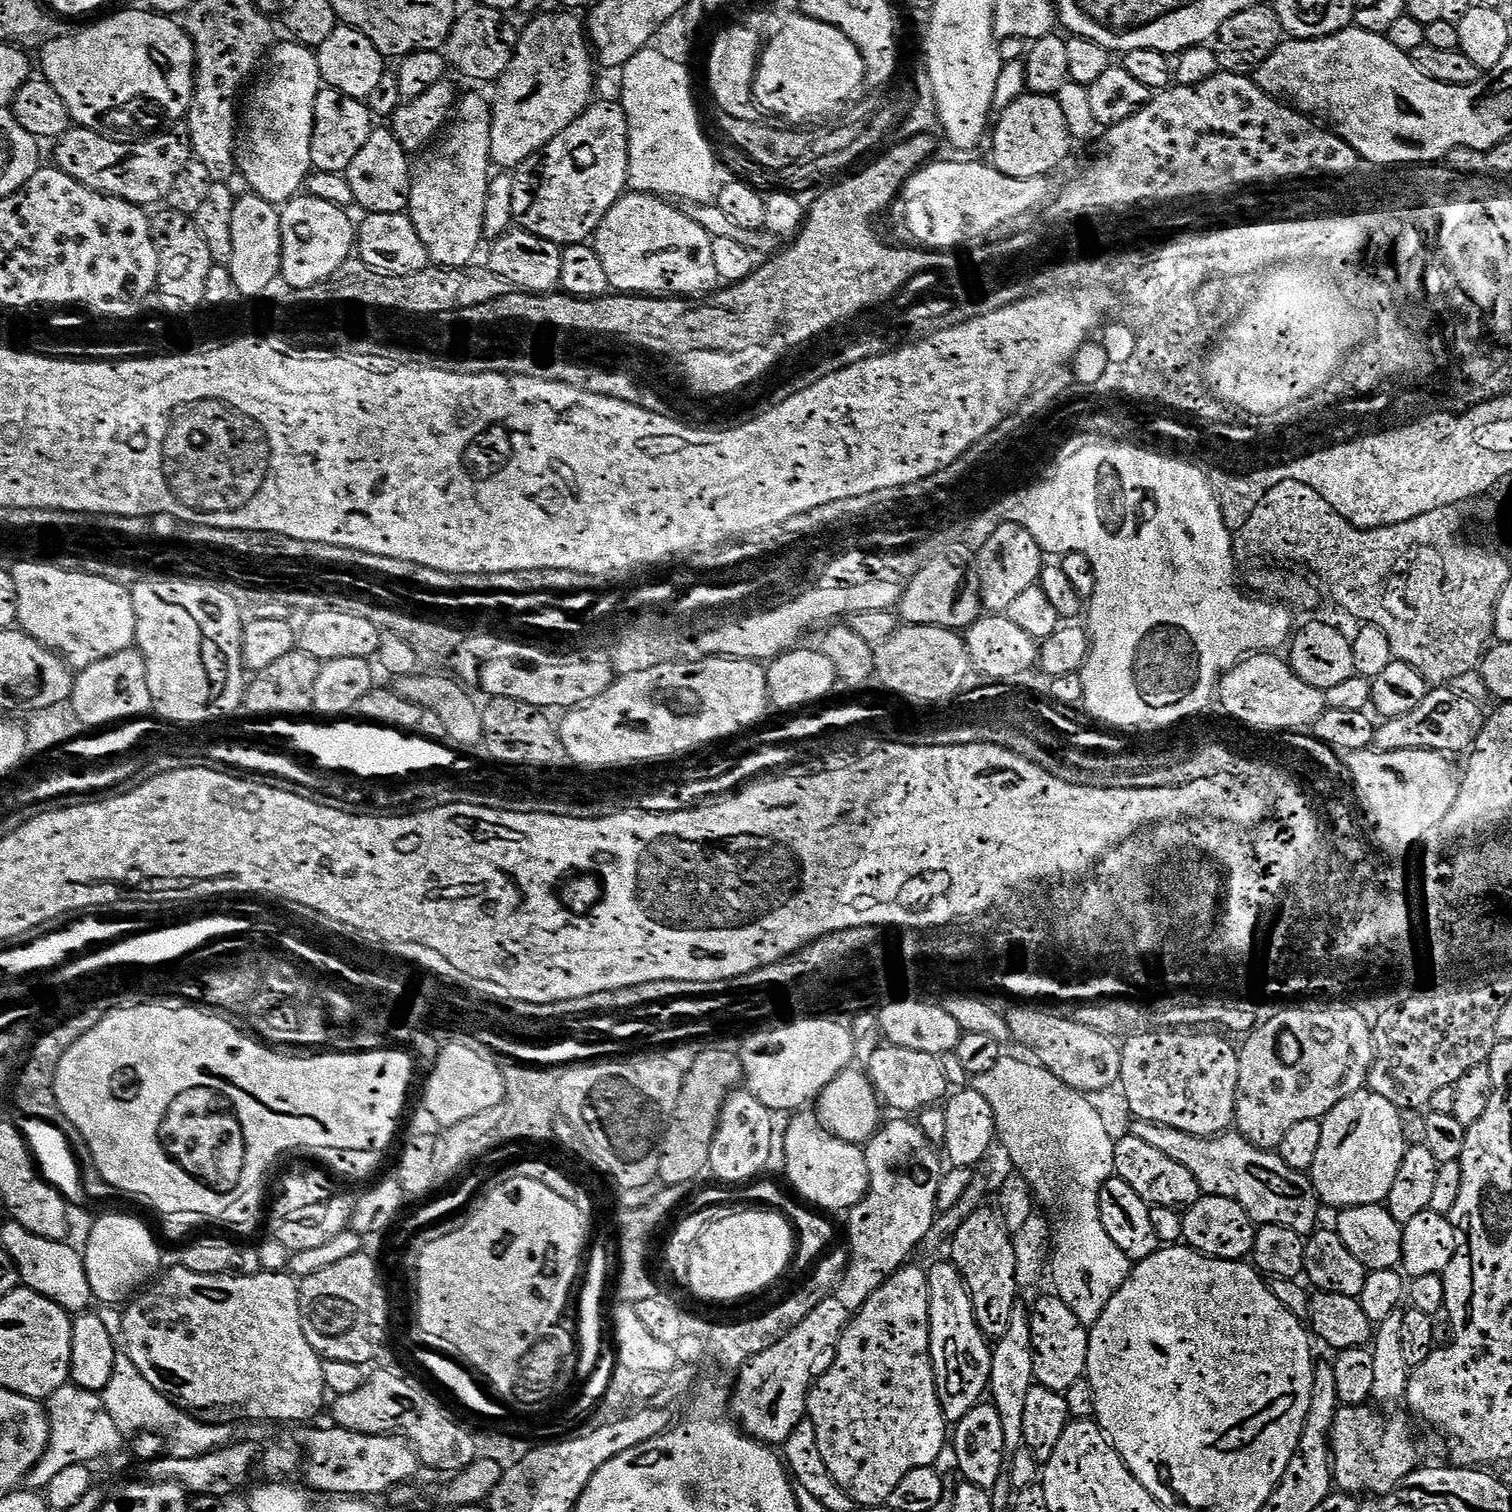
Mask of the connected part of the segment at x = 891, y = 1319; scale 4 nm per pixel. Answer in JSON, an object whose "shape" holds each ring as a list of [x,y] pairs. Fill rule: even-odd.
{"shape":[[[905,1266],[901,1268],[899,1272],[896,1272],[893,1274],[893,1276],[890,1276],[886,1283],[884,1283],[882,1287],[879,1288],[876,1293],[866,1301],[864,1305],[862,1305],[859,1312],[855,1313],[852,1319],[848,1321],[838,1341],[838,1347],[835,1349],[834,1355],[831,1357],[831,1360],[833,1359],[832,1365],[829,1366],[828,1372],[821,1371],[819,1373],[818,1379],[815,1381],[815,1383],[813,1383],[811,1392],[808,1395],[807,1419],[814,1422],[814,1430],[818,1434],[818,1450],[822,1454],[822,1458],[826,1462],[826,1466],[830,1470],[830,1474],[838,1482],[838,1486],[840,1487],[840,1489],[842,1489],[843,1492],[847,1492],[857,1505],[880,1504],[883,1502],[883,1500],[886,1500],[886,1502],[891,1501],[892,1491],[896,1489],[896,1487],[898,1486],[898,1482],[902,1482],[902,1478],[906,1478],[906,1474],[910,1474],[910,1470],[914,1470],[915,1468],[933,1467],[933,1465],[937,1463],[935,1460],[943,1454],[944,1448],[946,1452],[946,1445],[949,1443],[950,1440],[950,1424],[949,1421],[944,1419],[944,1411],[942,1410],[942,1406],[938,1402],[938,1394],[936,1393],[936,1379],[934,1378],[934,1370],[932,1369],[932,1355],[930,1354],[930,1326],[928,1325],[928,1274],[923,1267],[921,1269],[912,1267],[913,1266]]]}

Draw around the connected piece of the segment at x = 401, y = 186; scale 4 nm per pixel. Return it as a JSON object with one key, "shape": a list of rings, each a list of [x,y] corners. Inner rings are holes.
{"shape":[[[380,126],[373,127],[370,138],[366,138],[366,146],[358,150],[358,155],[354,162],[350,162],[346,179],[352,191],[353,201],[364,207],[365,213],[369,212],[402,212],[407,213],[408,203],[410,202],[410,190],[412,189],[413,165],[410,163],[410,153],[400,144],[400,139],[392,133],[391,127]]]}

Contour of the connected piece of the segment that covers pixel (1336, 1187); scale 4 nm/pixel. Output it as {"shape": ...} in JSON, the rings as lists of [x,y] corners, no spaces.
{"shape":[[[1361,1090],[1335,1104],[1323,1117],[1322,1142],[1318,1145],[1318,1154],[1314,1154],[1310,1175],[1316,1195],[1327,1207],[1329,1204],[1333,1210],[1339,1210],[1362,1204],[1384,1204],[1387,1201],[1390,1186],[1394,1186],[1394,1178],[1398,1178],[1398,1166],[1402,1166],[1406,1147],[1400,1113],[1401,1109],[1377,1092]]]}

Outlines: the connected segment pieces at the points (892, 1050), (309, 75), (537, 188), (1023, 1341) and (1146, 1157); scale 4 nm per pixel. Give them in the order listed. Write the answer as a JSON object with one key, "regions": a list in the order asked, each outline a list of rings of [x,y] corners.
{"regions":[[[[888,1042],[869,1057],[866,1071],[877,1096],[887,1107],[889,1104],[897,1108],[900,1114],[912,1114],[908,1112],[928,1108],[931,1104],[939,1105],[950,1092],[945,1061],[934,1052],[910,1050]]],[[[277,43],[267,53],[268,73],[253,86],[248,105],[243,105],[243,131],[238,136],[239,175],[248,179],[255,195],[277,206],[297,195],[313,171],[310,142],[314,134],[314,102],[322,87],[315,51],[307,44],[291,43]]],[[[615,99],[599,100],[589,104],[577,120],[570,122],[556,137],[546,142],[546,146],[526,158],[526,162],[517,164],[512,176],[513,221],[528,232],[561,246],[591,241],[604,215],[628,188],[628,115],[624,113],[623,103]]],[[[1017,1306],[1012,1311],[1010,1326],[1006,1326],[1006,1334],[995,1337],[991,1350],[992,1361],[990,1362],[988,1392],[990,1393],[990,1402],[998,1410],[998,1418],[1002,1418],[1005,1457],[1011,1458],[1024,1443],[1022,1410],[1026,1410],[1026,1394],[1030,1394],[1036,1378],[1034,1350],[1032,1349],[1032,1322],[1027,1307]]],[[[1129,1134],[1116,1141],[1114,1162],[1115,1175],[1126,1181],[1150,1206],[1184,1210],[1200,1201],[1202,1189],[1196,1181],[1197,1173],[1176,1159],[1175,1155],[1163,1152],[1138,1136]]]]}

